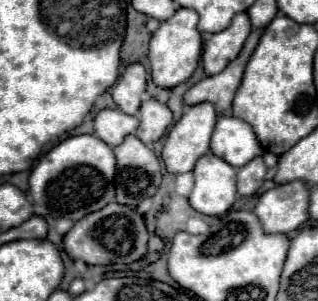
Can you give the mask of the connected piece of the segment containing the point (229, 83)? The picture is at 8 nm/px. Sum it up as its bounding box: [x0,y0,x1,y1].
[185,30,263,114]

